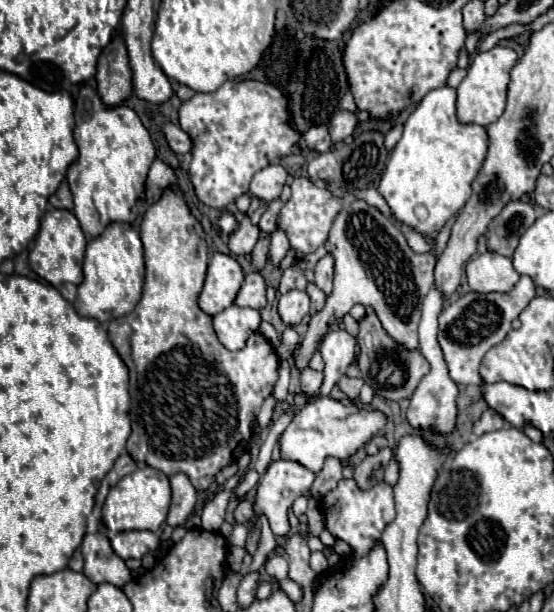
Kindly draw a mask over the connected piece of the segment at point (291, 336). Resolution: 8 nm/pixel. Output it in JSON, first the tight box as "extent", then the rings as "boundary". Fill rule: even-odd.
{"extent":[277,326,301,360],"boundary":[[[287,326],[285,332],[281,334],[281,340],[283,340],[283,344],[277,346],[277,354],[279,354],[279,358],[283,360],[283,358],[289,358],[289,354],[297,348],[301,336],[297,334],[297,330],[295,330],[293,326]]]}

